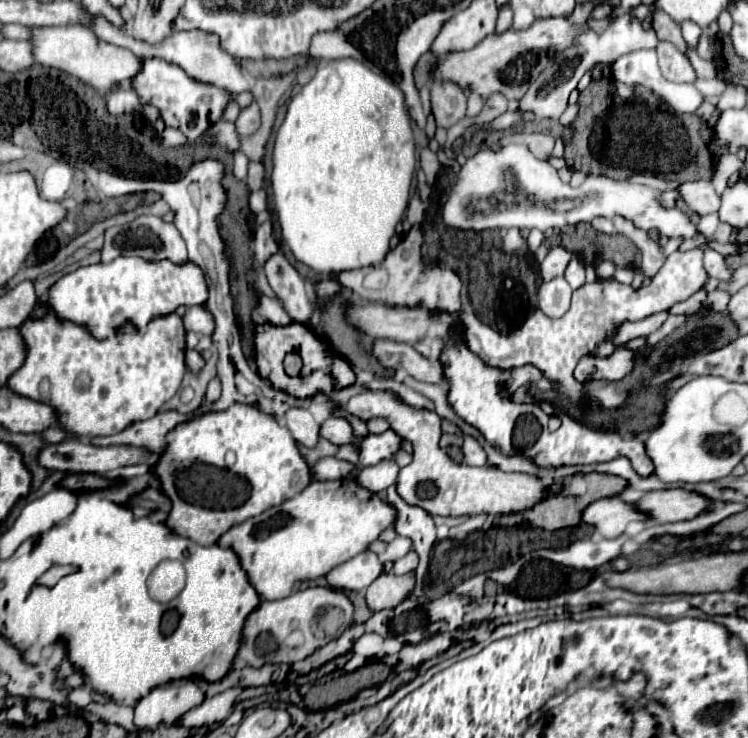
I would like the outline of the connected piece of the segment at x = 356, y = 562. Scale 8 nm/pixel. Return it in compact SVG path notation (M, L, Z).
M365 551L357 557L333 567L325 579L329 587L343 591L363 591L383 573L383 563L375 553Z

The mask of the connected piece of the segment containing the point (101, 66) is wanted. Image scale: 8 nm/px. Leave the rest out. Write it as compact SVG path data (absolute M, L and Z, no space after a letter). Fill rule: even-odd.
M57 25L57 27L31 27L29 43L33 47L33 57L45 67L61 69L97 91L105 91L115 81L131 79L141 69L141 59L135 57L129 49L109 45L99 41L93 31L83 25Z

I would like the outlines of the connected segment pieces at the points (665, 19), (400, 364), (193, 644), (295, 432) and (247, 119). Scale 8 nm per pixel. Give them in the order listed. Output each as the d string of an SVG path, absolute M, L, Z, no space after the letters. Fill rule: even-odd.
M657 11L652 14L652 28L657 33L657 39L673 43L681 53L685 53L687 43L681 37L681 27L663 11Z
M375 339L373 345L373 357L387 369L405 369L411 377L427 383L441 383L443 377L443 365L439 359L425 359L421 357L411 345L397 343L389 339Z
M79 499L67 521L41 533L39 537L45 541L45 549L41 549L41 561L45 561L45 557L73 561L73 565L85 573L85 591L79 591L77 605L67 605L67 609L75 611L65 613L65 629L61 637L67 645L69 661L73 667L81 669L97 693L111 697L119 705L135 707L139 699L143 699L155 685L195 675L205 681L219 681L227 675L239 649L243 623L247 615L261 603L257 591L249 585L247 573L231 549L223 549L219 545L203 547L191 539L173 535L163 523L153 523L149 517L135 519L129 507L107 499ZM185 547L191 553L187 561L183 559ZM163 559L179 559L187 569L187 585L171 603L153 601L145 585L153 567ZM169 611L177 613L179 619L175 625L171 625L171 629L165 629L163 623Z
M299 407L287 409L285 411L285 427L303 445L307 445L307 447L315 447L317 445L319 423L313 419L313 415L307 409L299 409Z
M253 101L249 107L241 109L241 113L239 113L237 121L235 121L235 127L237 127L237 133L243 137L243 135L253 135L259 129L259 123L261 123L259 107Z

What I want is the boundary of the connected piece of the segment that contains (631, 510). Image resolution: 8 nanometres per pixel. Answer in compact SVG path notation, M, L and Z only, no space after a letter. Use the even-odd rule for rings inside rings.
M629 487L616 496L603 497L603 499L599 499L599 501L589 503L589 505L583 509L583 513L581 513L581 521L587 523L587 525L593 525L605 539L619 537L619 535L625 531L627 523L629 523L629 521L635 521L635 519L645 521L647 517L645 517L641 511L635 509L635 503L629 503Z

